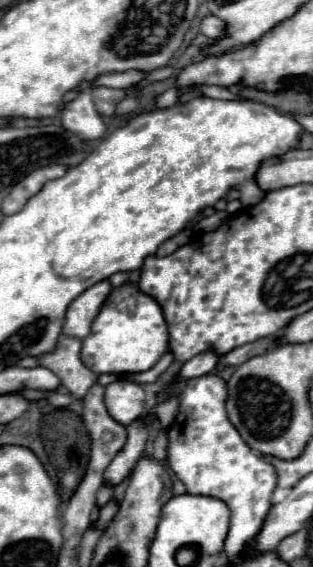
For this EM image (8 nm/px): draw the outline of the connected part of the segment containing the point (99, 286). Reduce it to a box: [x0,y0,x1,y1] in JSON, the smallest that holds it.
[63,279,113,339]

